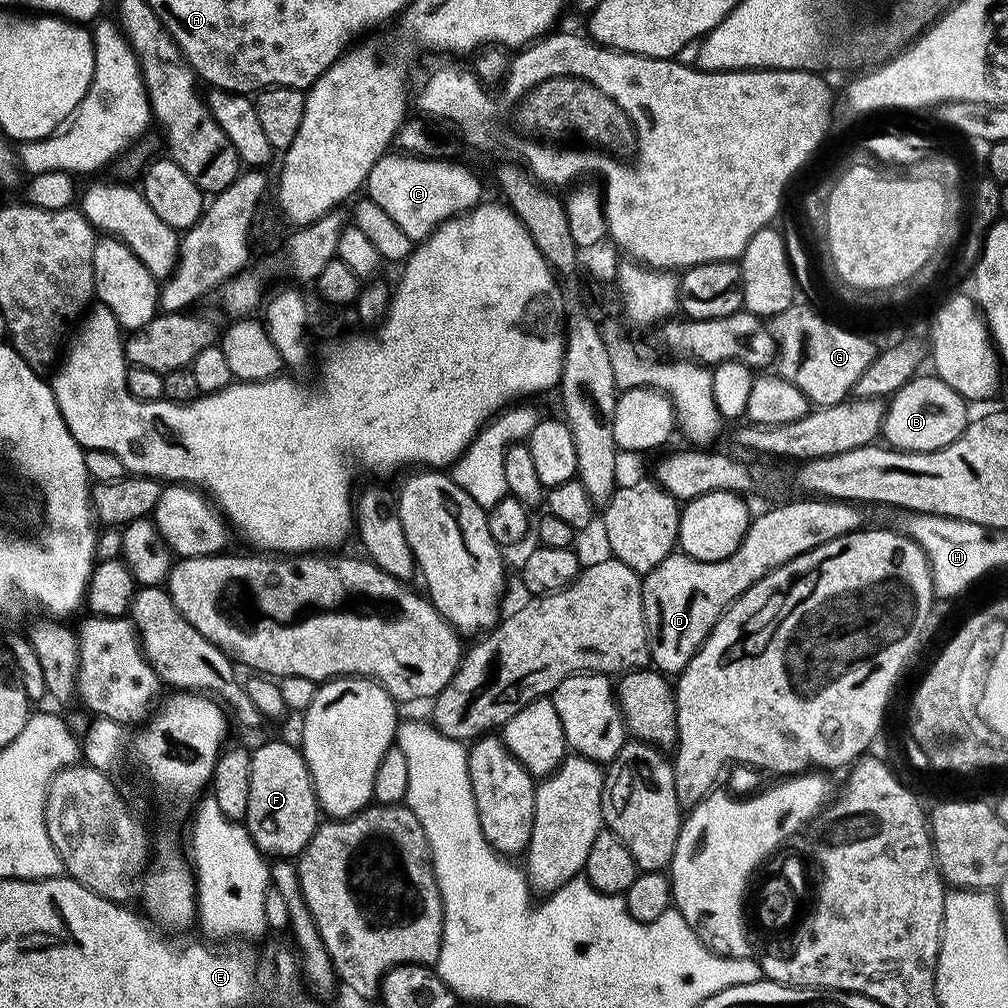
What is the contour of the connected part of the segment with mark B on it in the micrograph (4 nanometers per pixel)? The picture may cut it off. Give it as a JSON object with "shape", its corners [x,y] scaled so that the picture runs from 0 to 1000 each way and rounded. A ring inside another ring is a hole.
{"shape":[[[910,371],[880,398],[876,436],[881,436],[878,438],[894,448],[935,446],[935,442],[942,442],[942,438],[946,438],[956,429],[962,419],[960,405],[961,398],[952,393],[950,387],[942,387],[942,383],[938,383],[932,373]]]}

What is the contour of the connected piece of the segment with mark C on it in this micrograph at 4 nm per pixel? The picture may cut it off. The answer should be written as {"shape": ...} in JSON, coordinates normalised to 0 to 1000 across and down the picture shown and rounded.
{"shape":[[[396,149],[386,150],[371,161],[365,174],[363,194],[388,214],[410,240],[425,237],[432,226],[466,209],[481,197],[479,181],[462,164],[451,163],[443,157],[424,159],[406,155]]]}

